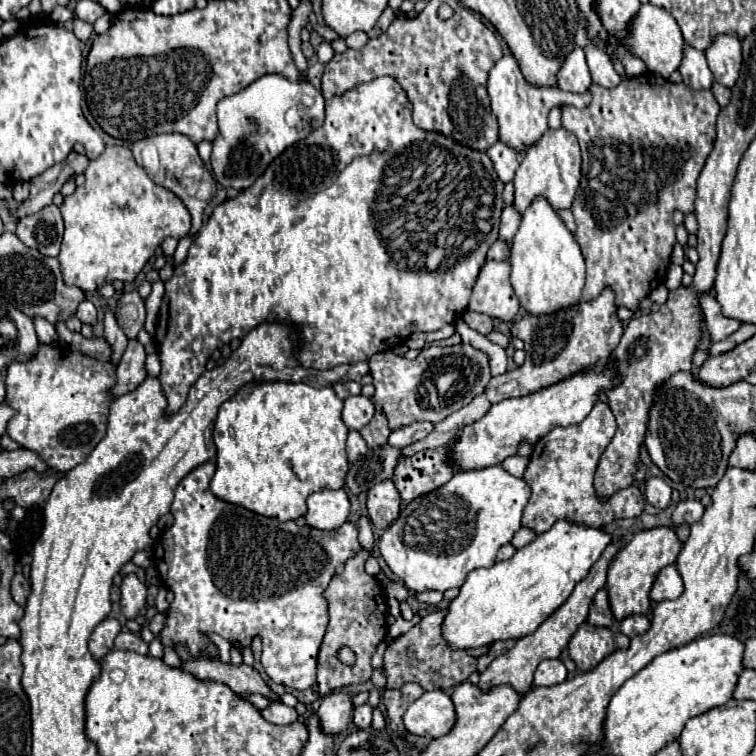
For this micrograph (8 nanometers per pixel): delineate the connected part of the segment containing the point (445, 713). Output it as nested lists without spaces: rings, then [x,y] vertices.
[[[441,689],[425,691],[417,701],[407,707],[403,715],[405,729],[417,737],[427,739],[447,735],[453,729],[455,719],[455,705],[451,697]]]

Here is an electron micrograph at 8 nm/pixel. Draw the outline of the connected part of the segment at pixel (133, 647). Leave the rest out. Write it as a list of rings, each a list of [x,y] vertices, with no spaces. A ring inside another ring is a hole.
[[[123,631],[117,635],[113,649],[123,649],[123,651],[135,651],[139,655],[149,655],[149,647],[147,643],[143,643],[143,639],[139,635],[133,635],[131,631]]]

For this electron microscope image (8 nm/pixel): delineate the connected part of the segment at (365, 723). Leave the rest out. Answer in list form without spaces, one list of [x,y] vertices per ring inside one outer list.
[[[367,703],[355,707],[353,709],[353,725],[357,729],[369,729],[369,725],[371,725],[371,713],[373,713],[373,709]]]

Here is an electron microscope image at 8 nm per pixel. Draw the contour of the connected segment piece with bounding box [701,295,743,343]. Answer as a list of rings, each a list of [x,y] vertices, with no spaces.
[[[703,295],[701,307],[703,307],[703,315],[705,315],[705,325],[707,325],[707,331],[709,331],[709,337],[713,343],[729,337],[743,325],[739,319],[725,317],[721,313],[721,305],[717,303],[717,299],[713,295]]]

